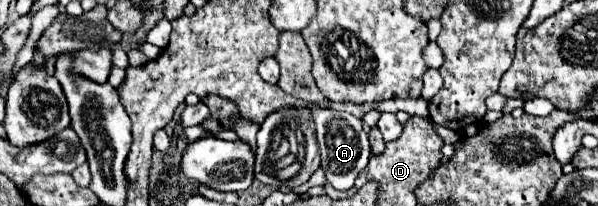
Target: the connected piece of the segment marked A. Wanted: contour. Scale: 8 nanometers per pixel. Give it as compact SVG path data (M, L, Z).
M314 108L312 120L318 130L318 146L322 154L322 170L326 174L326 182L336 190L350 190L360 170L366 168L372 150L368 142L368 134L362 130L362 120L348 112L336 112L326 108Z

